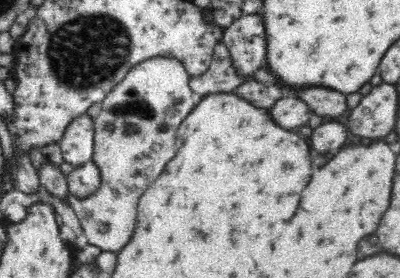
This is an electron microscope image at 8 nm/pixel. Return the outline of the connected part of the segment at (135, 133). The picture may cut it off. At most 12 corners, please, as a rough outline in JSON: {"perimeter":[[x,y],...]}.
{"perimeter":[[178,59],[130,68],[93,118],[99,189],[66,202],[118,252],[201,100]]}

